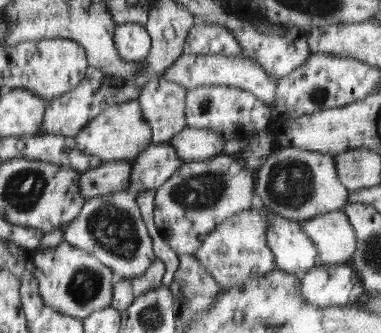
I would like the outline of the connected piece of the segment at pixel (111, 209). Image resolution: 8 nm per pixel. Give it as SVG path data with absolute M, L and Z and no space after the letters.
M120 190L118 193L89 198L77 218L63 228L64 241L95 256L102 264L124 278L144 274L156 256L150 231L136 205L135 196L136 193Z

